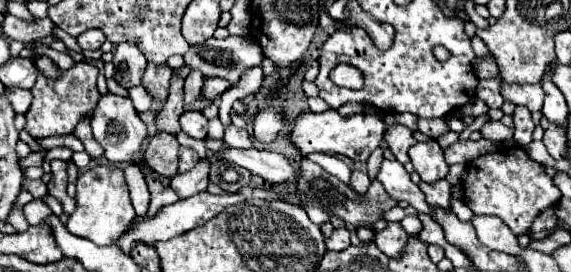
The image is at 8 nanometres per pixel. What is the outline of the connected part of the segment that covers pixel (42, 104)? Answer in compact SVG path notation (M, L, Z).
M34 56L34 64L38 70L38 78L36 78L36 84L32 86L32 104L30 104L30 110L24 114L26 116L26 130L30 136L34 138L42 138L42 136L62 136L62 134L72 134L78 120L84 116L84 114L90 114L100 98L100 92L96 88L96 78L98 78L98 68L94 64L88 64L88 62L74 62L72 68L68 70L62 70L58 68L56 72L56 66L50 58L46 56Z

